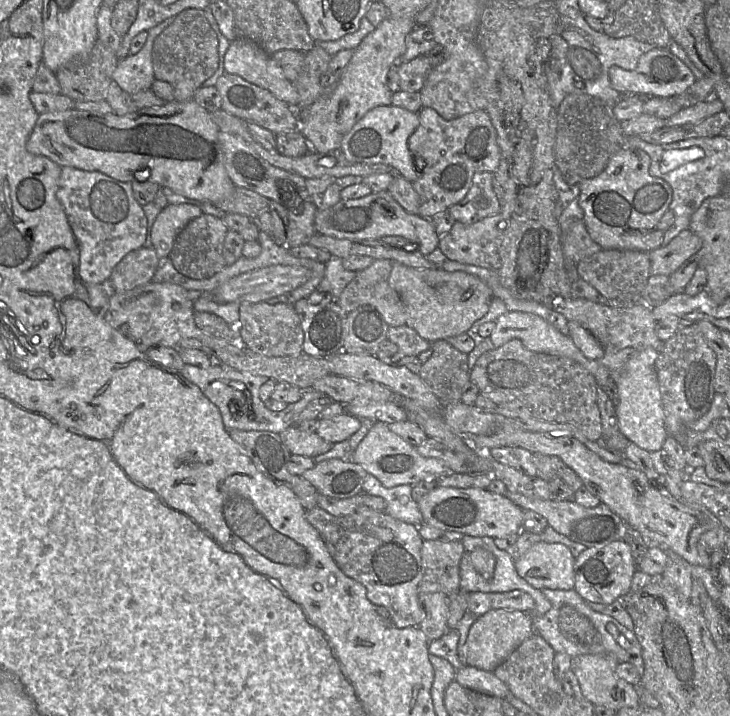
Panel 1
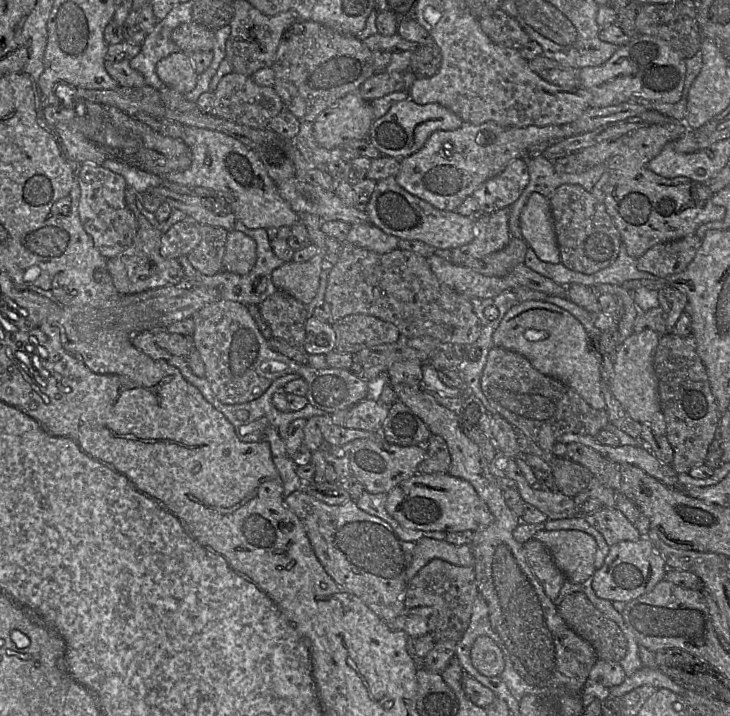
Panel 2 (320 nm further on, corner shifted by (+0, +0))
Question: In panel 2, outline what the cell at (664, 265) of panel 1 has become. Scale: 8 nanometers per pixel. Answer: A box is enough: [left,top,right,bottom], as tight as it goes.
[636,234,700,278]

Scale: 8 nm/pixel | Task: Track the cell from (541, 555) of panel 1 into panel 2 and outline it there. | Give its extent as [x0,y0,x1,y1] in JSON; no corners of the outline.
[533,530,597,583]

